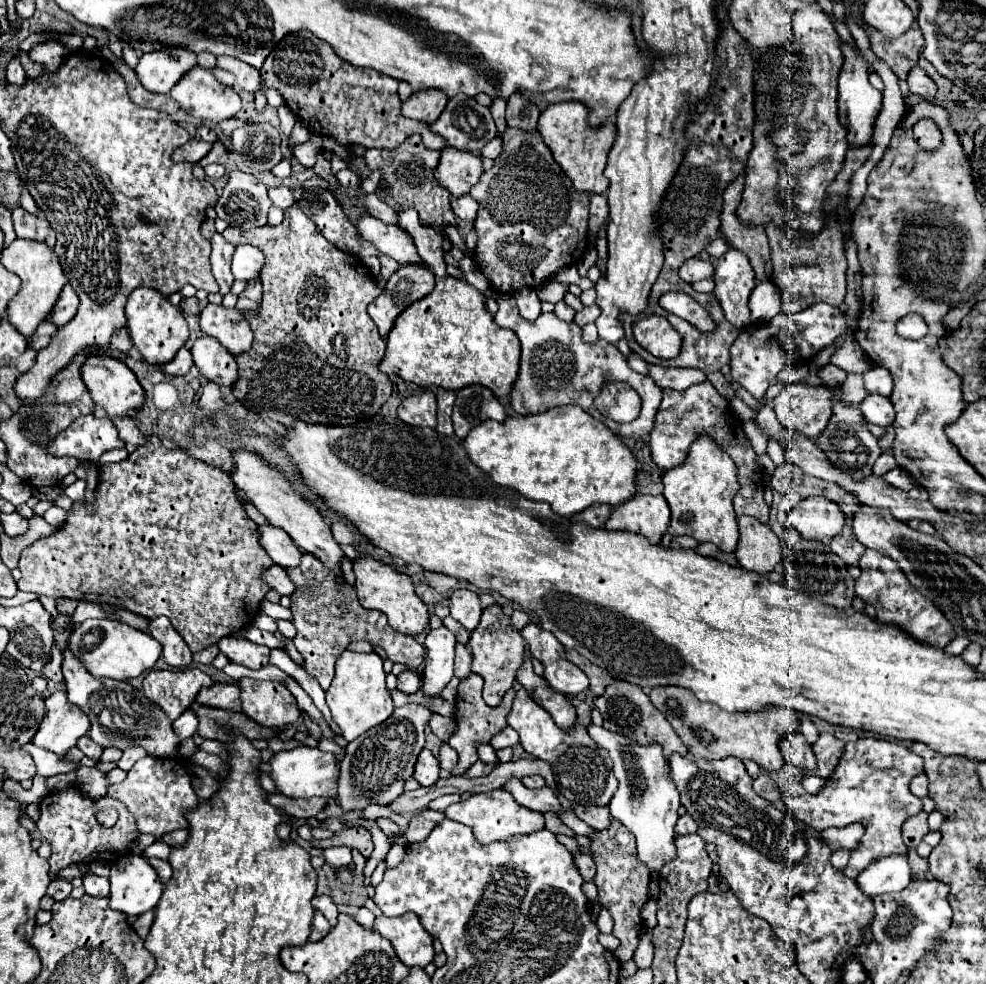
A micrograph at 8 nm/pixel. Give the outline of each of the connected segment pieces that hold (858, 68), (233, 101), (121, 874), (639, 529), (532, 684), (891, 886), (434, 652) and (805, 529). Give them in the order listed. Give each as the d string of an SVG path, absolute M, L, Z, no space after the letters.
M842 43L842 53L846 61L838 79L838 115L842 119L842 125L848 127L848 149L862 149L872 141L874 121L882 107L882 93L868 83L868 63L864 57L856 55L846 43Z
M200 65L192 67L192 71L172 87L170 97L178 101L186 113L212 123L234 117L242 107L240 95L232 87L222 85L210 69L202 69Z
M122 855L110 871L110 907L124 915L142 915L158 905L162 883L142 855Z
M634 495L622 505L614 507L606 529L630 531L644 535L652 545L658 545L668 531L670 509L662 495Z
M526 657L522 667L516 671L516 681L530 693L530 697L542 705L560 729L572 729L576 725L576 709L566 695L548 687L544 677L538 677L532 667L532 659Z
M892 857L872 863L872 867L866 867L866 871L862 871L862 875L856 877L856 883L862 889L862 893L868 897L904 891L910 883L908 859Z
M430 629L426 635L426 667L424 667L424 681L422 691L428 697L440 697L444 687L454 677L452 665L454 665L454 635L446 629Z
M808 497L788 511L788 525L804 539L822 541L838 535L846 525L846 517L838 503L826 497Z

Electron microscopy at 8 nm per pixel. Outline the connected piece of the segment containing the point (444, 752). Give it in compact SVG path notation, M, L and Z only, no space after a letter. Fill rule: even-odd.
M442 743L442 749L440 749L440 767L446 769L446 771L452 771L458 763L458 753L448 745L448 743Z

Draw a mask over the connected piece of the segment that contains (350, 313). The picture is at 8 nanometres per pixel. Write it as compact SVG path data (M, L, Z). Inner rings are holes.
M296 201L284 211L284 221L278 227L244 231L238 226L229 226L222 233L226 241L234 245L254 245L266 257L266 265L260 273L264 287L262 303L256 313L244 313L254 331L254 343L246 355L236 357L238 381L232 385L232 395L248 411L284 427L292 427L296 421L308 425L352 425L358 419L380 413L380 407L392 393L390 379L378 369L386 343L366 313L368 303L382 293L382 287L376 285L358 257L336 249L312 225Z

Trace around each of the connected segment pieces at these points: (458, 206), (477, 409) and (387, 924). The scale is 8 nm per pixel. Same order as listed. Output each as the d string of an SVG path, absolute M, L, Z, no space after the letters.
M462 195L458 199L452 199L452 211L462 221L472 223L476 219L476 213L478 213L478 203L470 195Z
M468 385L456 393L456 403L452 411L454 433L464 439L472 427L484 419L504 421L506 411L502 401L484 385Z
M416 913L388 919L376 917L374 931L392 941L396 955L408 967L426 967L434 959L434 937L424 929Z

